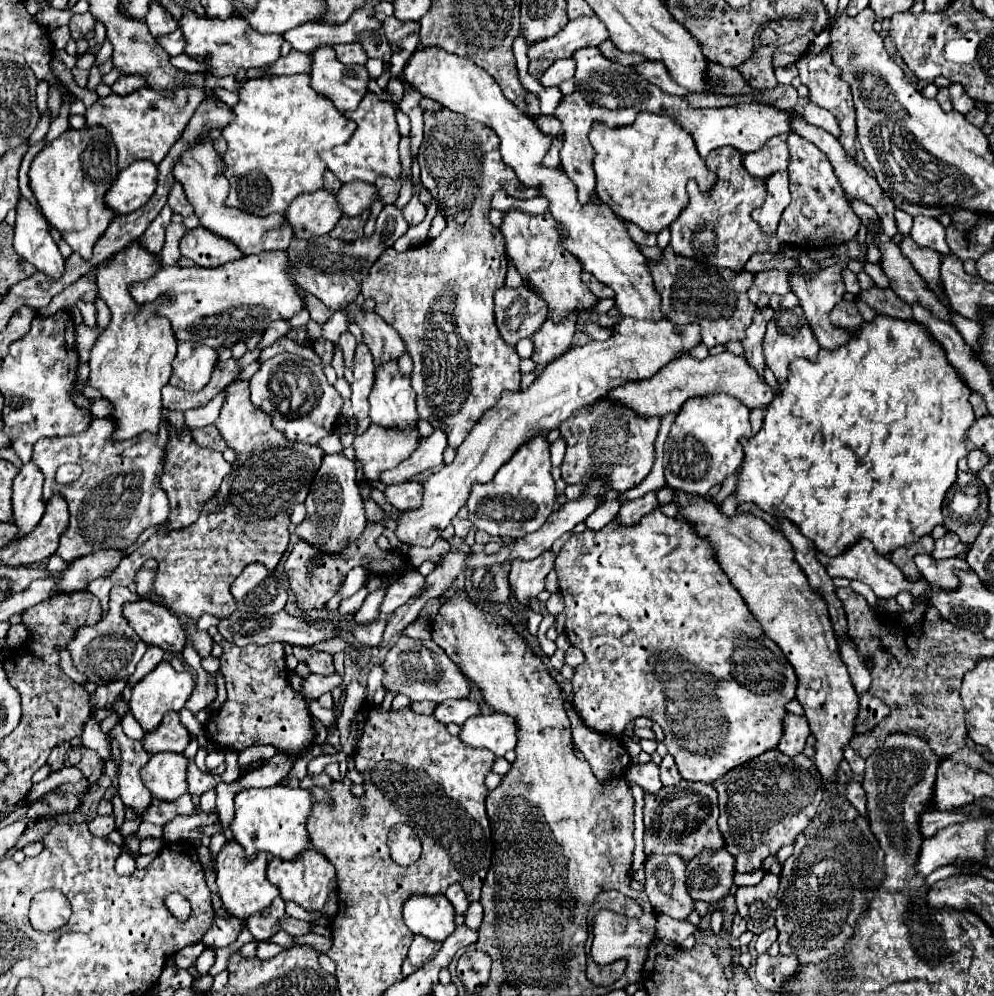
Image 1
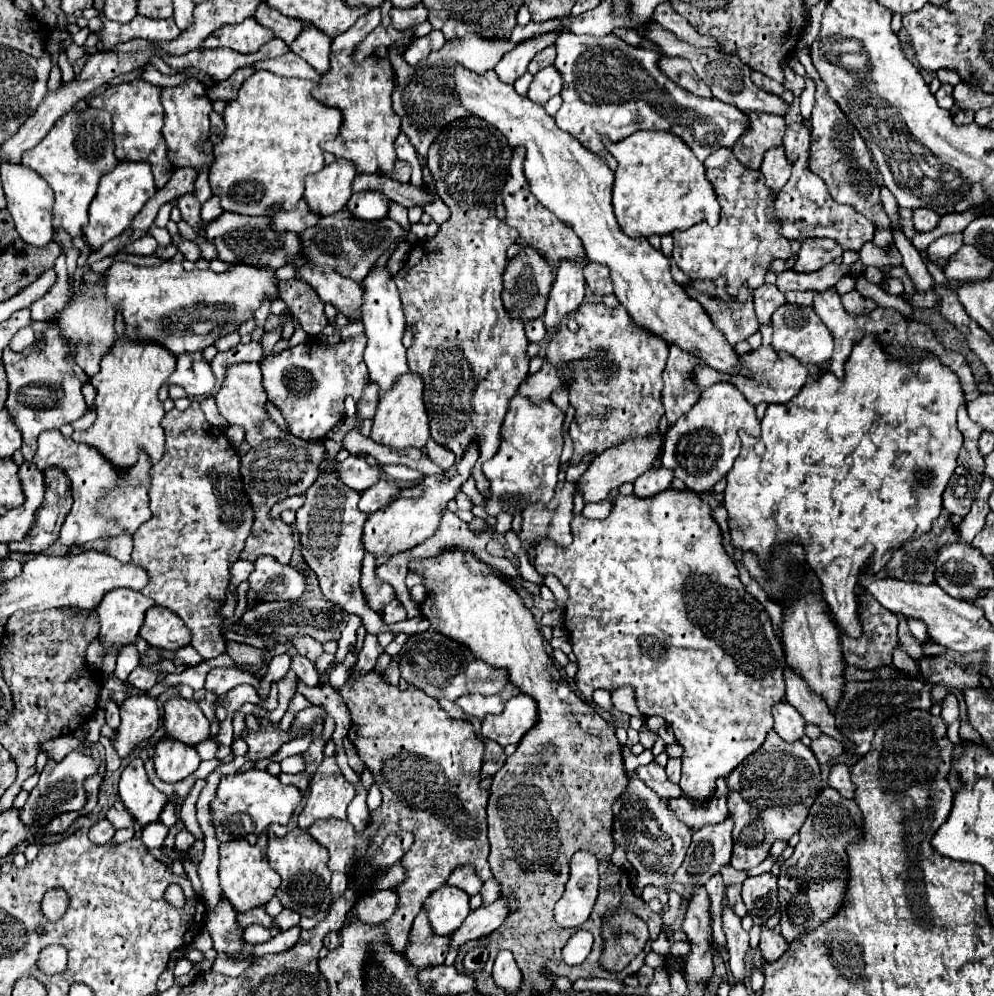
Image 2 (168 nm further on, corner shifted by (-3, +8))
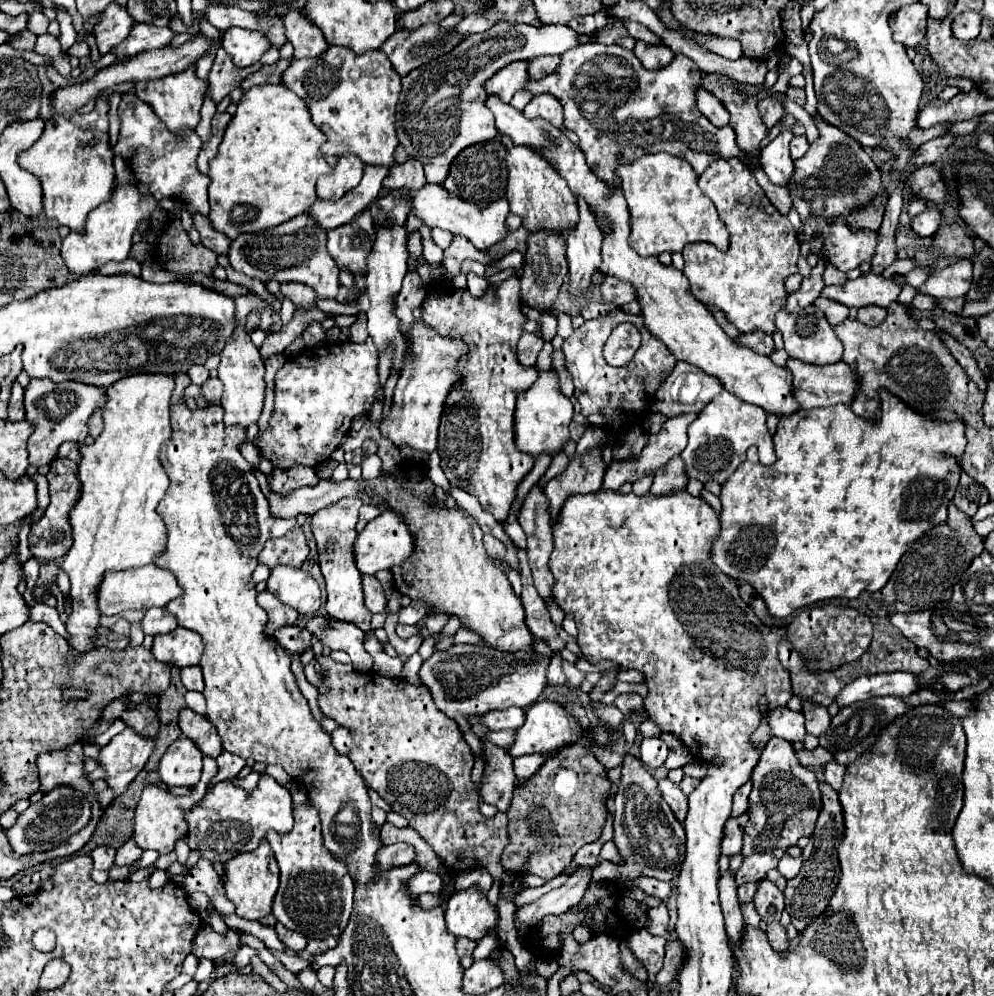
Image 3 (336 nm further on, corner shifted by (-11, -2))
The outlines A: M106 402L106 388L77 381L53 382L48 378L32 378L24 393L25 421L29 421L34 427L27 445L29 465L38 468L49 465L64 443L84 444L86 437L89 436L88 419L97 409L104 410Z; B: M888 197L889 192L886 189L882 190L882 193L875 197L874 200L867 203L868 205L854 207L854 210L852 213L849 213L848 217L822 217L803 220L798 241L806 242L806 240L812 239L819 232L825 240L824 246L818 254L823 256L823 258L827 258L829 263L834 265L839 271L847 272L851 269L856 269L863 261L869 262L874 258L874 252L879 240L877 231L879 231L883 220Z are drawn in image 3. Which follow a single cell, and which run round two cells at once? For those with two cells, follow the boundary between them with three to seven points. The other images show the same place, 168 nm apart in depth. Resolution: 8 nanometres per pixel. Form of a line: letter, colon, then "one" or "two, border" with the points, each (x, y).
A: one
B: two, border (845, 217), (845, 222), (855, 231), (866, 229), (876, 232)

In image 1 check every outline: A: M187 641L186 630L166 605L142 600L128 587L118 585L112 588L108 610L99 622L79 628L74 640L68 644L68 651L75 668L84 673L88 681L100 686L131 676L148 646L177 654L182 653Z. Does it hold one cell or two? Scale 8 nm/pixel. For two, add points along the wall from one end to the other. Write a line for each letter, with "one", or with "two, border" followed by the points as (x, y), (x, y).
A: two, border (139, 599), (126, 603), (123, 606), (123, 615), (134, 632), (147, 646)

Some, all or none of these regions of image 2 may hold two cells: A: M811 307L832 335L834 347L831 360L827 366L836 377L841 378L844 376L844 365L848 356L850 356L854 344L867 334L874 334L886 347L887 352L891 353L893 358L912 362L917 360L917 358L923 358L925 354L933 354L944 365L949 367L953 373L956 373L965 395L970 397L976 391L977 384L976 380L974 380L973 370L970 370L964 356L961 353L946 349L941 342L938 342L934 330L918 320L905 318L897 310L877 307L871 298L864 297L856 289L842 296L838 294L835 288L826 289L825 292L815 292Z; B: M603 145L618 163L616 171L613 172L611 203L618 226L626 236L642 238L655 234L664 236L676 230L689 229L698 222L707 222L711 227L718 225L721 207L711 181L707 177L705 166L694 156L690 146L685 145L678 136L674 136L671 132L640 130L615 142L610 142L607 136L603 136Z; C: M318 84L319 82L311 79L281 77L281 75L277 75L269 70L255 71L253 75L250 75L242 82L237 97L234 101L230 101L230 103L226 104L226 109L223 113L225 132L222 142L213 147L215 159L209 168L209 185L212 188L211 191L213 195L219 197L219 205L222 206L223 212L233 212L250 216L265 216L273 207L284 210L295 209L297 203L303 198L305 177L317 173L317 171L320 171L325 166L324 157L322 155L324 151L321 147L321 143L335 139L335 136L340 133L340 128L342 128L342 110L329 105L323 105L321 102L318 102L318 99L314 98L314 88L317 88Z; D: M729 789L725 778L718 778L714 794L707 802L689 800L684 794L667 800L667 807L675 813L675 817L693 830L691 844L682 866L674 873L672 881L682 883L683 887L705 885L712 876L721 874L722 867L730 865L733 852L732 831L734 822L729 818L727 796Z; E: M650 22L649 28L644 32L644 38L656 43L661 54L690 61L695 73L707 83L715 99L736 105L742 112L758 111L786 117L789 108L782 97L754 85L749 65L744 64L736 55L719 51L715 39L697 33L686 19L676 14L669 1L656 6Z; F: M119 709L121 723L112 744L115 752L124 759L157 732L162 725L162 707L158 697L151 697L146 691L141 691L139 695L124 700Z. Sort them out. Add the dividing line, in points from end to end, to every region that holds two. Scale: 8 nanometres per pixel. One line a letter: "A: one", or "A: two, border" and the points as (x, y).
A: two, border (841, 296), (841, 304), (850, 314), (865, 314), (877, 308)
B: one
C: one
D: two, border (728, 818), (722, 822), (704, 824), (700, 828), (693, 830)
E: two, border (652, 20), (689, 44), (716, 48)
F: one

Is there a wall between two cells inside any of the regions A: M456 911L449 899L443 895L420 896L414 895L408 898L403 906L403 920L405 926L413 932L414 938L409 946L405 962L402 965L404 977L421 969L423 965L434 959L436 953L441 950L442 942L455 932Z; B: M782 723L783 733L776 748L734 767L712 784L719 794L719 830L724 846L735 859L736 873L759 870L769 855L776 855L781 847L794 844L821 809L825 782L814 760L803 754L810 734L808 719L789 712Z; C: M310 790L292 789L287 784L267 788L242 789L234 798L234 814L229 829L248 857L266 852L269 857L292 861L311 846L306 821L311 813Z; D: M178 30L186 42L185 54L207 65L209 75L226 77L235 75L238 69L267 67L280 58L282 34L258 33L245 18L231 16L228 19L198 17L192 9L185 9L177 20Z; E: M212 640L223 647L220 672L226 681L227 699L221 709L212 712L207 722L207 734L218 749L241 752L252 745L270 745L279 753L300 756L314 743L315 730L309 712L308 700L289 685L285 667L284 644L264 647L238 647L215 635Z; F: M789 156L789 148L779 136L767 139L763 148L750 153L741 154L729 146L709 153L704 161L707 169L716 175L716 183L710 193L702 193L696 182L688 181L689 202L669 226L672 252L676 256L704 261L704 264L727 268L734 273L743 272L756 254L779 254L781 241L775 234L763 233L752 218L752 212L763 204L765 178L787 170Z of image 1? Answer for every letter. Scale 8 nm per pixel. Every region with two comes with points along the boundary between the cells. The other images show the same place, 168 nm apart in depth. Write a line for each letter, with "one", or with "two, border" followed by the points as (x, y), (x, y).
A: two, border (414, 934), (422, 934), (431, 940), (441, 942)
B: two, border (775, 748), (789, 756), (802, 753)
C: one
D: one
E: one
F: two, border (742, 154), (742, 166), (753, 176), (764, 180)

